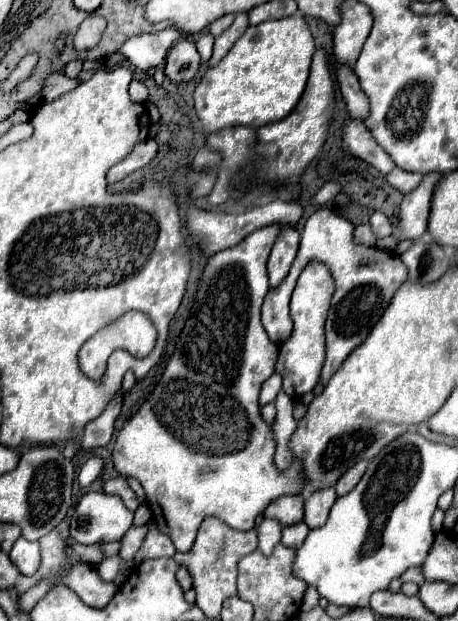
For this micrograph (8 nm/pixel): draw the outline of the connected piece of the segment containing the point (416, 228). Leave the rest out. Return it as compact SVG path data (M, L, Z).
M426 174L422 184L404 196L400 204L398 224L394 228L394 236L398 240L418 240L426 232L430 198L440 176L442 174Z

